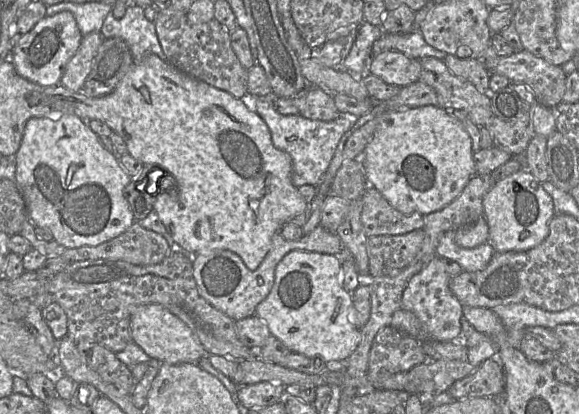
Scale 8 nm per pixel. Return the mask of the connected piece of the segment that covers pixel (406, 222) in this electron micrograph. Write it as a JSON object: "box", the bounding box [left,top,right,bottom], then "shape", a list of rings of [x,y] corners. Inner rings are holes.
{"box":[361,186,424,237],"shape":[[[367,186],[361,196],[361,221],[368,237],[382,235],[404,235],[422,229],[424,215],[405,215],[392,207],[383,195],[373,186]]]}

